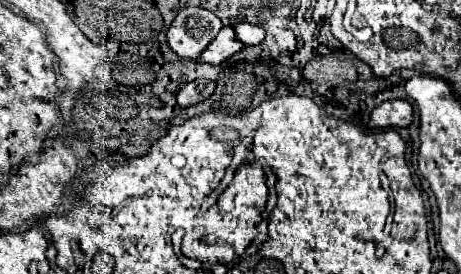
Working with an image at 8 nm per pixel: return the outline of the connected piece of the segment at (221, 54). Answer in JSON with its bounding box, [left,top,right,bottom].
[199,27,243,65]

